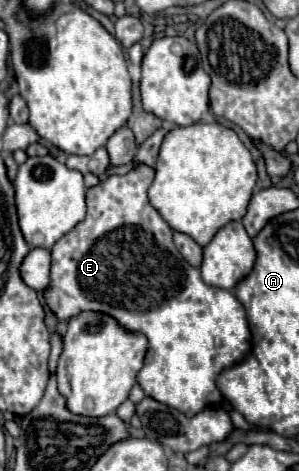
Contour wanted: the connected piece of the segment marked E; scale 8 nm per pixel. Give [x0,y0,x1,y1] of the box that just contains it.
[44,165,252,417]

